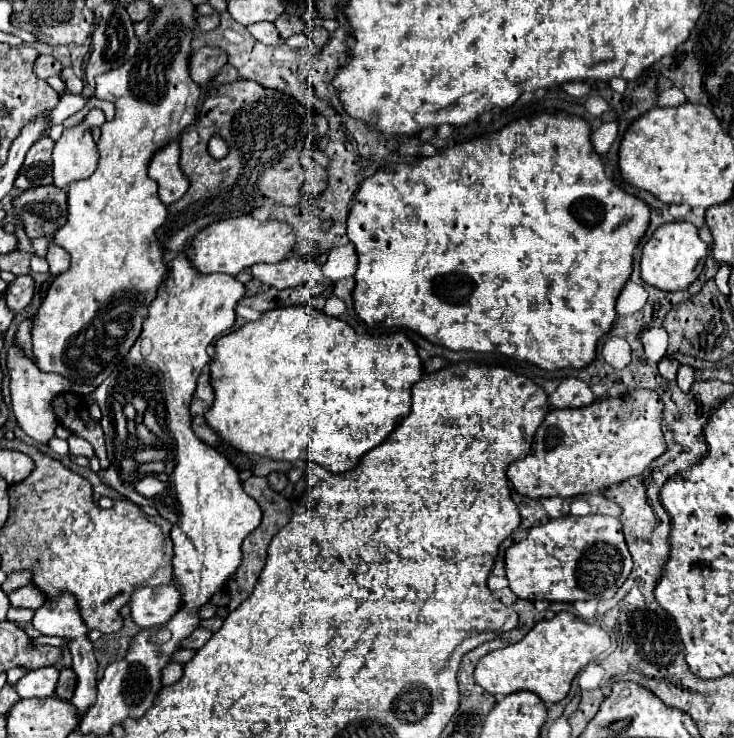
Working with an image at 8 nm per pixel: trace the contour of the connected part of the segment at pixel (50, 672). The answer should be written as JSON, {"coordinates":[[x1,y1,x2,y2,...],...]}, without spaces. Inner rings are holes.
{"coordinates":[[46,666,28,672,16,682,16,692,20,698,46,698,52,696,58,684,58,668]]}

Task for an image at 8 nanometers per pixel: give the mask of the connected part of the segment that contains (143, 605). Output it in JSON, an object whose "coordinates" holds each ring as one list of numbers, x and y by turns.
{"coordinates":[[172,584,166,586,154,586,154,588,140,588,132,594,128,606,130,606,130,618,140,628,154,628,166,622,176,610,178,610,178,594]]}

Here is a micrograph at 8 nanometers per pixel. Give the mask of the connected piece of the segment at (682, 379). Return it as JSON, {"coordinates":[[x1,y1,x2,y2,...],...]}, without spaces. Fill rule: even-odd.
{"coordinates":[[680,366,676,384,678,384,678,388,680,388,682,392,688,392,690,386,694,384,694,368,690,368,690,366]]}

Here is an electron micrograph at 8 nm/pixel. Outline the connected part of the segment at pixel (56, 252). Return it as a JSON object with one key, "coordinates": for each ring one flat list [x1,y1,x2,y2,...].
{"coordinates":[[56,244,50,246,50,250,46,254,46,260,50,264,50,274,52,276,60,276,70,268,70,254,66,250,62,250,60,246,56,246]]}

